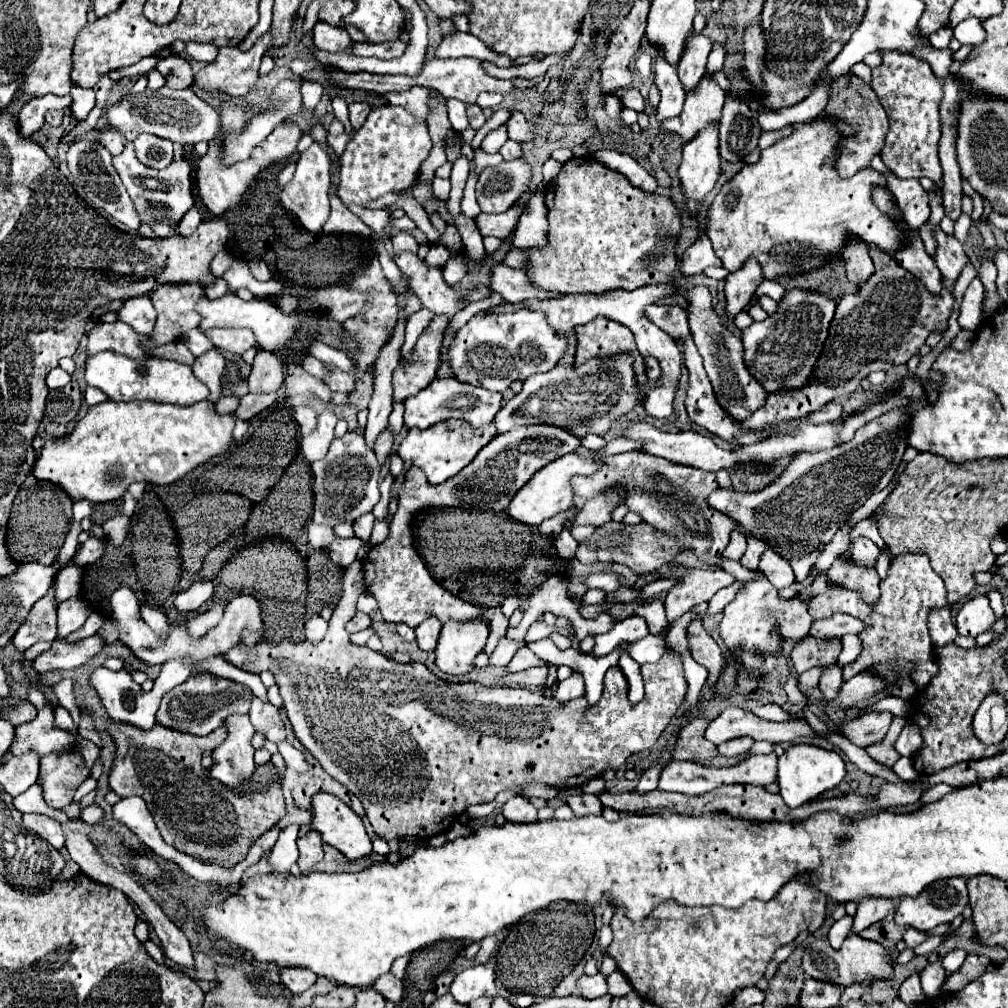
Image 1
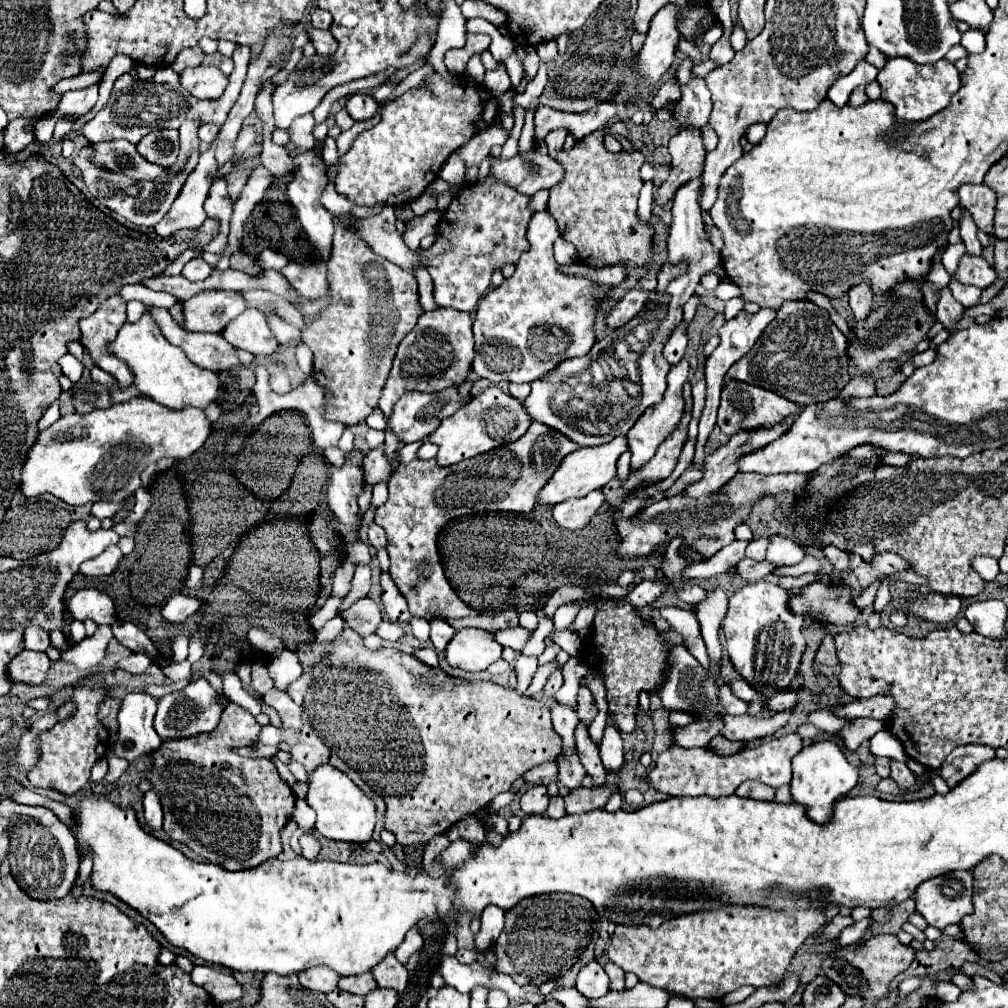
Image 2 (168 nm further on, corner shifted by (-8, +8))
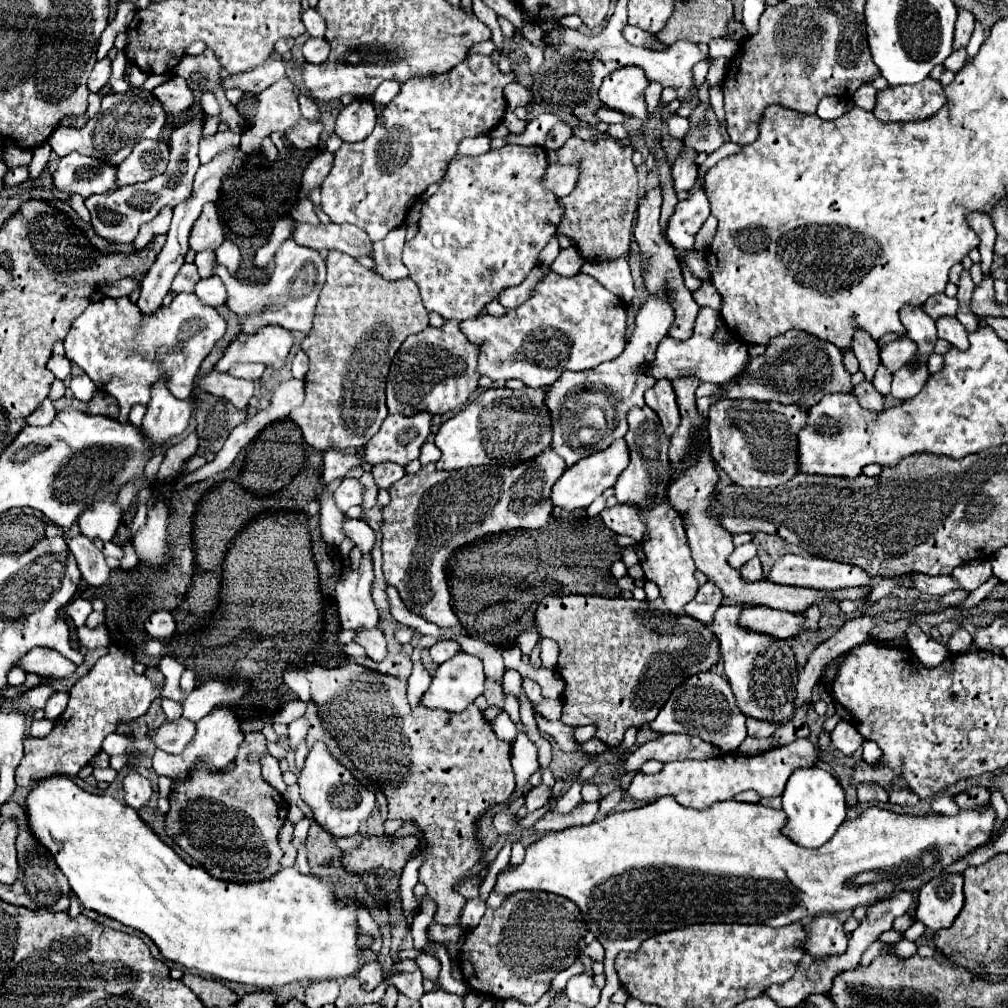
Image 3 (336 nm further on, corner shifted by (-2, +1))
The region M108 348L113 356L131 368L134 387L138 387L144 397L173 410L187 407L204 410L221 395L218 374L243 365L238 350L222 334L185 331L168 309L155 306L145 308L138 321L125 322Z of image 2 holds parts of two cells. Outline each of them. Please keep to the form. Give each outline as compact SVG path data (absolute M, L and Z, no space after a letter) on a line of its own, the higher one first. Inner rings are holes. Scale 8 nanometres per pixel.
M145 308L138 321L123 324L116 339L109 343L109 352L131 368L134 387L138 387L144 397L150 397L168 409L195 407L204 410L221 395L218 374L194 365L182 349L169 343L154 321L151 308Z
M151 308L154 321L156 321L163 337L185 352L189 361L201 369L208 369L215 374L229 372L234 367L240 367L238 350L222 337L222 334L192 333L171 317L165 308Z

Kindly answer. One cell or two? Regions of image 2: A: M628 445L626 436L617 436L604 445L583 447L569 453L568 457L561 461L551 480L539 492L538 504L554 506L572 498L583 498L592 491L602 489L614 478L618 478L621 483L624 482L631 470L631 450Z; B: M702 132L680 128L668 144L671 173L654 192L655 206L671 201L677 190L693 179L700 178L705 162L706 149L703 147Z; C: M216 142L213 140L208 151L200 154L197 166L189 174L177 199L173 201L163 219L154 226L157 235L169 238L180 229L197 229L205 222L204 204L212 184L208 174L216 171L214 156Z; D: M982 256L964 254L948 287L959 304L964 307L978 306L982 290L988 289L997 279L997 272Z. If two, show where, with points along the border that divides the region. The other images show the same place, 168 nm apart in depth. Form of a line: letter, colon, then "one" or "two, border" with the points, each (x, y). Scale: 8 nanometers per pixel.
A: two, border (628, 449), (616, 460), (614, 473), (616, 477)
B: one
C: one
D: two, border (953, 279), (965, 284), (972, 284), (981, 290)

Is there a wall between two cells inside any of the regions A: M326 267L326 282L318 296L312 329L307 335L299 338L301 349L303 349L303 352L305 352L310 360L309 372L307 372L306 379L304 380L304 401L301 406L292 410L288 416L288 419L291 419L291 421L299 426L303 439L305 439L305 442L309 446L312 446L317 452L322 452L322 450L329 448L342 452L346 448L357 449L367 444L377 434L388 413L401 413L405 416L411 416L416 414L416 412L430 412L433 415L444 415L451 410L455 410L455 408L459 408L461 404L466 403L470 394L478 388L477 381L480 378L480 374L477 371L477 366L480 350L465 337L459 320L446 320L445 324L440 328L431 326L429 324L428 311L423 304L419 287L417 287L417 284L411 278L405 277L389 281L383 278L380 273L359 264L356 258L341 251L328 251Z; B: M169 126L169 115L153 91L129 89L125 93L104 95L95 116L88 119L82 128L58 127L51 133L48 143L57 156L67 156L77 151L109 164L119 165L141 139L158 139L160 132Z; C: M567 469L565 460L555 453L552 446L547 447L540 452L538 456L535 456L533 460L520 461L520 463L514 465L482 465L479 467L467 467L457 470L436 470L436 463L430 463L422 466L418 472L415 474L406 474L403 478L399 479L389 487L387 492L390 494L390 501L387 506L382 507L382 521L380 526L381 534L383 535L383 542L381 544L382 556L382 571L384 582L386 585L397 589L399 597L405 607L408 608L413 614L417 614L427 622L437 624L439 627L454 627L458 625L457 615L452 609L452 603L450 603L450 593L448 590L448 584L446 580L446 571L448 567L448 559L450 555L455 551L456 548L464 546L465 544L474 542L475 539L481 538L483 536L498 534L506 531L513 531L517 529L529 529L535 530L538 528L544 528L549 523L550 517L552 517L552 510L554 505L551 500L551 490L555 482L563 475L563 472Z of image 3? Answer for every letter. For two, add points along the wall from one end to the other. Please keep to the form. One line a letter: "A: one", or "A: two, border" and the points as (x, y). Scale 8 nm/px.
A: two, border (430, 325), (411, 334), (392, 357), (385, 378), (385, 405), (388, 412)
B: one
C: one

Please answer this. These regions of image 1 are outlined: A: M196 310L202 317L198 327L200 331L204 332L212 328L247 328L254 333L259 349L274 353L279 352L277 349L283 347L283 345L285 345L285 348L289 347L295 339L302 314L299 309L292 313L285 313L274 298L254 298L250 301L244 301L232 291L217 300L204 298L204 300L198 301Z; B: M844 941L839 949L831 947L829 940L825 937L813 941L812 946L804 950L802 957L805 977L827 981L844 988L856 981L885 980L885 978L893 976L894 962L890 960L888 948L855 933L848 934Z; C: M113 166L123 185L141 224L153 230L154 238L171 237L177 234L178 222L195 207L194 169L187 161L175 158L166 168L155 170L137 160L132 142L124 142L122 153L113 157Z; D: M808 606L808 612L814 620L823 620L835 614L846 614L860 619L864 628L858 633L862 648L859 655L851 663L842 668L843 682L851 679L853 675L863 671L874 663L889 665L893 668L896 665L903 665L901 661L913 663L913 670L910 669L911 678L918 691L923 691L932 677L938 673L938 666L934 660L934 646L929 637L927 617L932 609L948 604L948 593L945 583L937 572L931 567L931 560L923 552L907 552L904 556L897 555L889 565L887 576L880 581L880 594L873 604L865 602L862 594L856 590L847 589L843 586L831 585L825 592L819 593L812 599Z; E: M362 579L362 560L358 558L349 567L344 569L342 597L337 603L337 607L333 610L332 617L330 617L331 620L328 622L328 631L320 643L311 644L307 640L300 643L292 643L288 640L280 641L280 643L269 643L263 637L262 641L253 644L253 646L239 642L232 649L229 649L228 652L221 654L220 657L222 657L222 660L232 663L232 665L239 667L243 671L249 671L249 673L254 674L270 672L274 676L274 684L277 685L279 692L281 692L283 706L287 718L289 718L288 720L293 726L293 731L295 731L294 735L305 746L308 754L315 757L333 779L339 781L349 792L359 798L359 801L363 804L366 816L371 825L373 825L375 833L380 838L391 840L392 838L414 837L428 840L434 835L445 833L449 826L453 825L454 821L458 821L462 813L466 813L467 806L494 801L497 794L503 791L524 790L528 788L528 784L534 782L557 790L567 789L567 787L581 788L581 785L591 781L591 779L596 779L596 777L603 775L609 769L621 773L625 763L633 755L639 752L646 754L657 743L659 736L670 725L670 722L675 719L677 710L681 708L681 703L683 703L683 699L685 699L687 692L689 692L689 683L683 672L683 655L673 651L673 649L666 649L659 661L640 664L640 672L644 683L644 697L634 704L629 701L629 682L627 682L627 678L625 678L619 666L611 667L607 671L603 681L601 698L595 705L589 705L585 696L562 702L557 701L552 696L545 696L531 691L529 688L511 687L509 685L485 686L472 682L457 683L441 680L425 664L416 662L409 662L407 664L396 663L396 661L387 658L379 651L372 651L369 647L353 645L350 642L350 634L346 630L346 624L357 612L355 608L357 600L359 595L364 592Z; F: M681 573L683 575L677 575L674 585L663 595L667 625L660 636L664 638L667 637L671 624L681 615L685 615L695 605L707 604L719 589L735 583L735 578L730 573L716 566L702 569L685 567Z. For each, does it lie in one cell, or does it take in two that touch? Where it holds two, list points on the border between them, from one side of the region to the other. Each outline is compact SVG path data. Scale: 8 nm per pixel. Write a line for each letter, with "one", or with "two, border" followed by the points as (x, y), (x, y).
A: one
B: one
C: one
D: one
E: one
F: one

